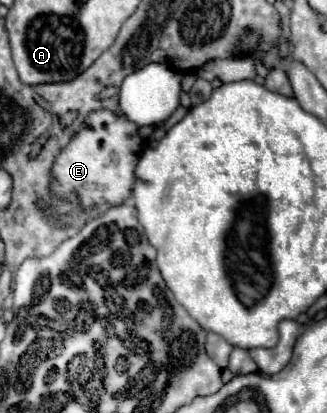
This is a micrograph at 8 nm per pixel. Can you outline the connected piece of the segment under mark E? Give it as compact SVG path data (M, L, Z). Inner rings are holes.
M94 111L84 121L82 129L74 135L68 147L56 157L52 165L52 189L70 201L78 201L82 207L100 205L102 209L122 205L136 181L134 167L142 155L142 141L138 127L124 115L112 111Z

